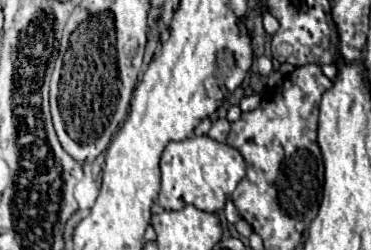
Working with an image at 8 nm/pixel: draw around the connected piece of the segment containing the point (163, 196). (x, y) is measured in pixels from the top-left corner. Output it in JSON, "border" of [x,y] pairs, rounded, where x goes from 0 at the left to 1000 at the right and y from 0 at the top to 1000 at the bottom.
{"border":[[[509,548],[493,564],[461,564],[434,620],[434,764],[429,820],[450,844],[477,844],[504,820],[526,820],[542,844],[585,852],[606,828],[606,804],[633,764],[639,732],[660,708],[660,644],[650,612],[569,548]]]}

